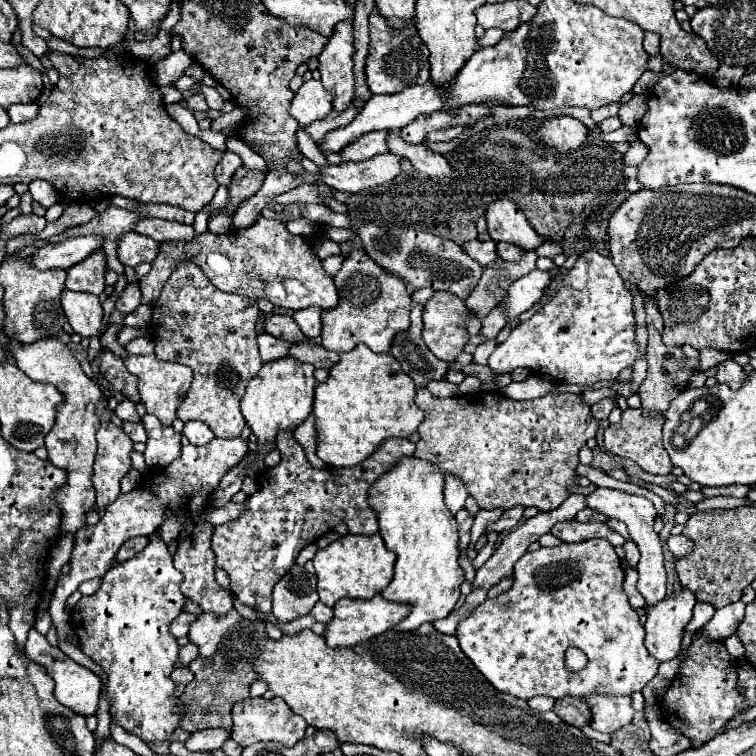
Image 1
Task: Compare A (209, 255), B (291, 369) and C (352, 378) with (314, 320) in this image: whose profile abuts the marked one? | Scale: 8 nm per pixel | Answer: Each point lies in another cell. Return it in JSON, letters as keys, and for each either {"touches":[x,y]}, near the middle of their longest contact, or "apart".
{"A":{"touches":[310,306]},"B":"apart","C":"apart"}

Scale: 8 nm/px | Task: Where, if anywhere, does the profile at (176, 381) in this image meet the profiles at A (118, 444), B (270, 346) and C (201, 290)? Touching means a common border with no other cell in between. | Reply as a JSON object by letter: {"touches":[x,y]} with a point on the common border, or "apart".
{"A":"apart","B":"apart","C":{"touches":[186,366]}}

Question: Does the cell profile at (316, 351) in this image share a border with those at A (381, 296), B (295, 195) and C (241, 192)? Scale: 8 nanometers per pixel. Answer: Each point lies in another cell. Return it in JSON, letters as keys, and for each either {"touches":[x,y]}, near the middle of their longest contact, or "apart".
{"A":{"touches":[329,350]},"B":"apart","C":"apart"}

